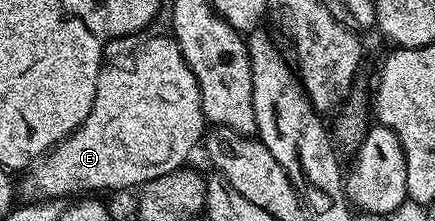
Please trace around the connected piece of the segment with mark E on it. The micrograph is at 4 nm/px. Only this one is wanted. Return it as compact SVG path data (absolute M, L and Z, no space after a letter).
M166 36L153 37L145 42L135 54L130 54L132 57L128 65L107 63L100 68L97 95L93 95L93 111L85 115L85 123L78 125L70 137L59 142L26 170L27 178L24 179L23 185L32 193L32 198L67 199L70 193L79 193L82 189L134 190L188 164L187 156L194 151L195 144L200 144L204 136L205 118L199 84L193 71L189 71L183 61L174 36Z

